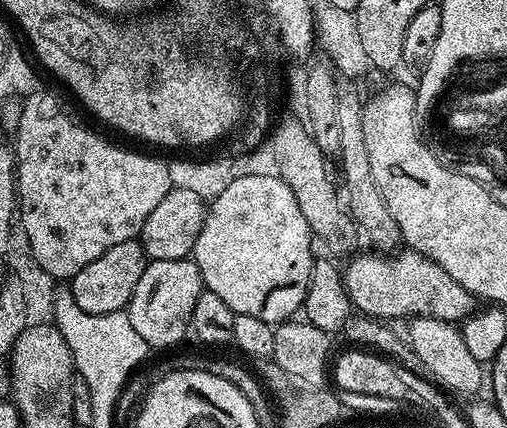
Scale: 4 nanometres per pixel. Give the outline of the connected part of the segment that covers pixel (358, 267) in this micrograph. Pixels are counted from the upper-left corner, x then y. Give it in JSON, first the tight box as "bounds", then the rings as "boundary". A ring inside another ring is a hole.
{"bounds":[342,249,477,324],"boundary":[[[399,249],[394,253],[355,253],[346,260],[342,268],[343,284],[351,306],[356,312],[373,319],[395,321],[410,320],[416,315],[433,317],[446,323],[462,324],[464,319],[475,314],[477,300],[469,289],[457,285],[437,261],[410,249]]]}

